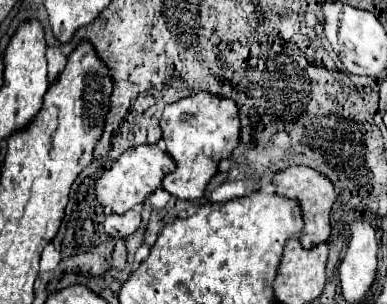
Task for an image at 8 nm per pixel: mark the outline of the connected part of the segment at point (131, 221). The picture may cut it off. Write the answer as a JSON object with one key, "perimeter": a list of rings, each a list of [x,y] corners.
{"perimeter":[[[133,210],[125,212],[125,214],[115,214],[111,212],[105,218],[105,232],[109,236],[117,236],[117,238],[125,238],[129,234],[133,234],[141,224],[141,216]]]}

